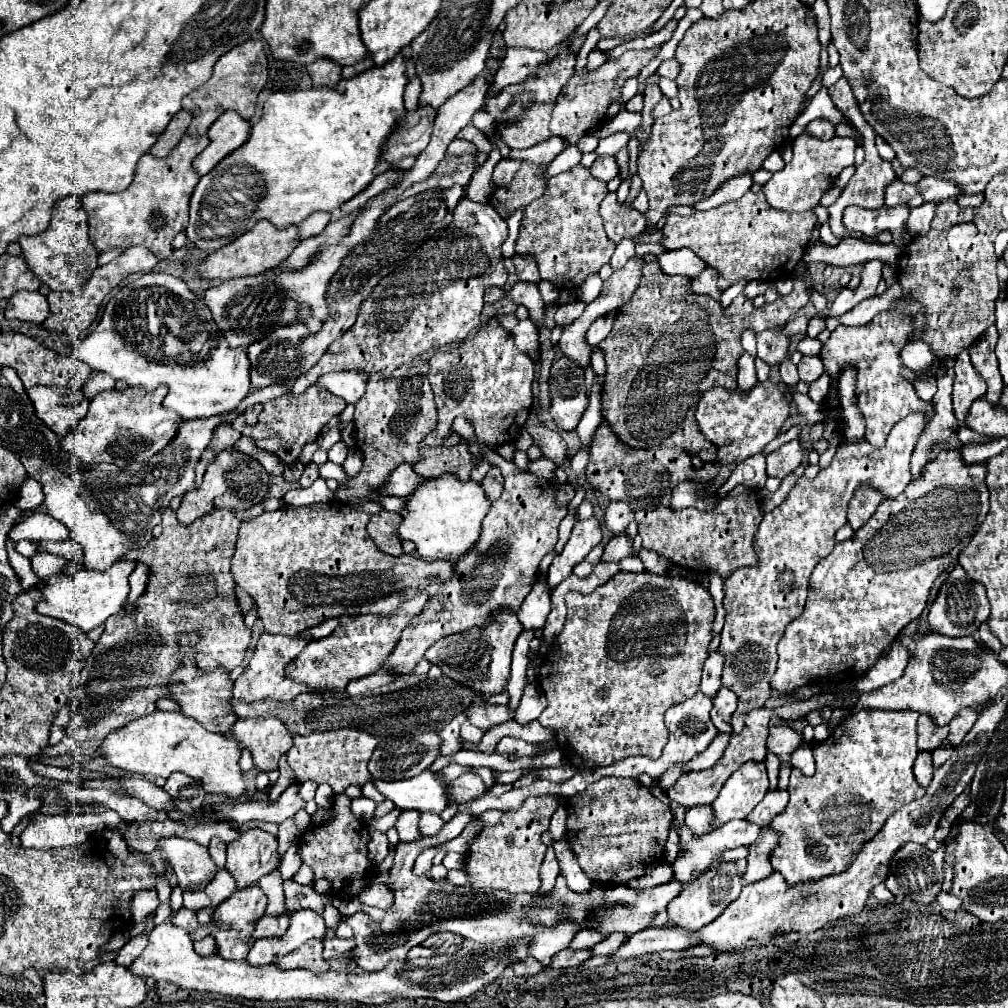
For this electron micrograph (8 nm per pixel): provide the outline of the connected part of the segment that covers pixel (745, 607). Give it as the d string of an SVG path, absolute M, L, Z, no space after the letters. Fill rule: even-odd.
M910 413L906 419L902 419L900 423L896 423L888 435L888 441L884 447L872 447L866 439L860 439L856 443L846 441L842 445L842 449L836 451L832 463L822 469L814 479L808 477L800 477L796 481L796 485L790 489L788 497L782 501L782 505L778 505L774 511L766 513L760 529L756 533L756 553L758 553L758 565L756 567L742 567L738 571L734 571L734 575L730 575L730 579L724 581L724 609L726 609L726 623L722 629L722 643L720 643L720 651L726 655L726 671L722 675L722 683L724 687L732 689L738 695L738 709L732 715L732 735L740 733L744 727L744 717L758 707L764 707L764 703L770 699L772 695L772 687L770 687L770 679L776 671L776 645L786 629L786 625L790 621L794 621L806 605L806 591L808 591L808 579L812 569L816 567L816 563L820 559L824 559L826 555L830 555L830 551L834 549L834 533L838 527L842 527L846 523L846 511L848 511L848 501L852 499L854 491L858 485L872 485L874 489L878 489L884 497L896 497L900 495L906 485L910 483L912 475L910 475L910 457L912 451L918 443L920 433L926 427L924 421L924 413Z

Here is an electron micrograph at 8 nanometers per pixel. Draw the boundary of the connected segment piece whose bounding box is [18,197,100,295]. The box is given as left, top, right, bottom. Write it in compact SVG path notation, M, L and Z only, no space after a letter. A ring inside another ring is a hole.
M62 197L52 213L52 221L44 233L18 239L24 251L28 267L46 283L52 291L70 291L78 295L98 267L100 251L88 239L88 213L82 207L80 197Z

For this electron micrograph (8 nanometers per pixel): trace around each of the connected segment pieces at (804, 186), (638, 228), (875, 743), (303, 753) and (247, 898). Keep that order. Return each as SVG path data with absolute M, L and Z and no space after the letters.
M802 131L794 143L794 157L792 161L778 173L772 175L772 179L762 187L766 193L766 199L772 207L778 207L778 211L810 211L818 205L820 197L834 185L840 171L848 165L854 165L854 151L856 141L850 137L834 137L827 141L819 140L806 131Z
M608 193L600 205L600 215L604 219L604 229L614 243L622 239L634 239L646 229L646 219L636 211L630 209L626 203L620 205L616 201L616 193Z
M858 711L844 721L842 735L830 735L826 741L814 747L816 773L812 777L802 775L800 769L792 769L788 785L790 803L784 813L776 815L776 819L770 823L770 829L778 835L778 847L772 849L770 863L788 885L818 881L822 877L846 871L862 851L864 843L874 839L874 835L884 827L886 817L890 817L902 805L922 799L926 789L916 783L912 773L912 765L918 755L916 721L918 713L914 711Z
M348 727L348 729L318 733L318 735L312 733L308 737L294 737L294 747L288 751L286 757L300 783L304 781L328 783L334 789L334 793L344 793L344 789L350 785L362 787L366 781L370 781L370 773L366 765L376 745L378 739L374 735Z
M258 885L246 887L246 891L236 891L224 903L220 903L212 913L212 921L208 925L200 925L194 931L194 935L198 939L212 937L216 941L218 955L222 955L224 959L244 961L250 947L252 947L252 943L254 943L252 933L256 929L256 923L258 923L258 919L264 917L264 913L266 913L266 895L262 893L262 889Z

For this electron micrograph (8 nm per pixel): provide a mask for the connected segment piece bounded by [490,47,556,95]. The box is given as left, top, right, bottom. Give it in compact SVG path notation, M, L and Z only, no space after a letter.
M508 49L506 57L500 63L500 69L494 75L494 83L490 87L490 95L498 95L504 87L512 83L524 81L530 73L534 73L542 63L550 61L556 51L530 51L530 49Z

